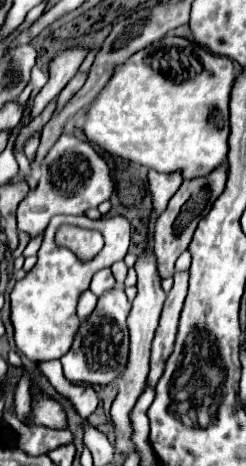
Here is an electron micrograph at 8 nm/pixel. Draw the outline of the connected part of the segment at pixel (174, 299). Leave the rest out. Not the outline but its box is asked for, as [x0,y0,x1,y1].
[148,270,188,386]

